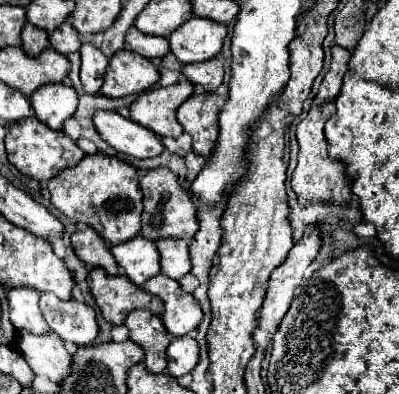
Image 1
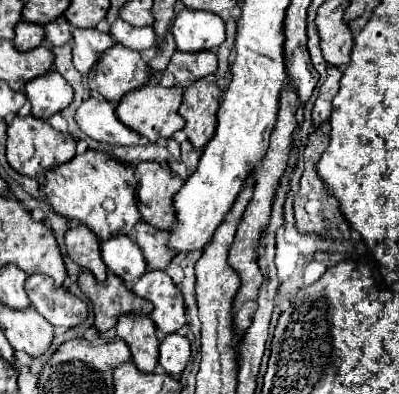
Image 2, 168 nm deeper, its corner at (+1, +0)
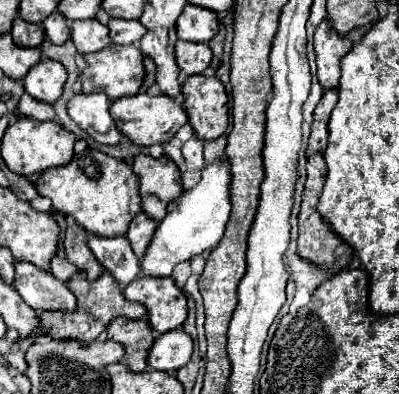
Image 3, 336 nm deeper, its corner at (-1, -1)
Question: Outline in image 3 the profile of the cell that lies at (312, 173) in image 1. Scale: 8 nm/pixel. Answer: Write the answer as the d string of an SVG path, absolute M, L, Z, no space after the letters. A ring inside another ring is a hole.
M317 152L315 156L309 156L307 162L307 182L305 182L305 192L301 200L301 212L299 212L299 240L297 240L297 250L303 258L311 260L317 266L323 266L331 272L337 272L339 268L345 268L353 256L353 248L339 236L335 234L327 220L317 212L317 200L325 184L325 160L323 154Z

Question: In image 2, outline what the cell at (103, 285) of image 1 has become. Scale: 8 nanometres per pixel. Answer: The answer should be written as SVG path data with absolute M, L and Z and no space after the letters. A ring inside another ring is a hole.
M83 271L77 279L79 289L89 297L93 303L93 313L95 313L95 329L99 333L109 331L115 327L117 319L125 313L135 313L135 315L151 315L153 303L133 295L121 277L117 275L107 275L105 281L97 281L91 271Z

